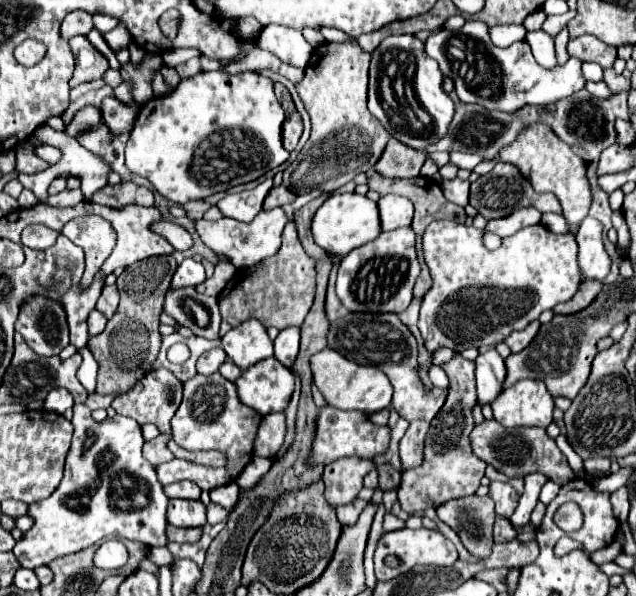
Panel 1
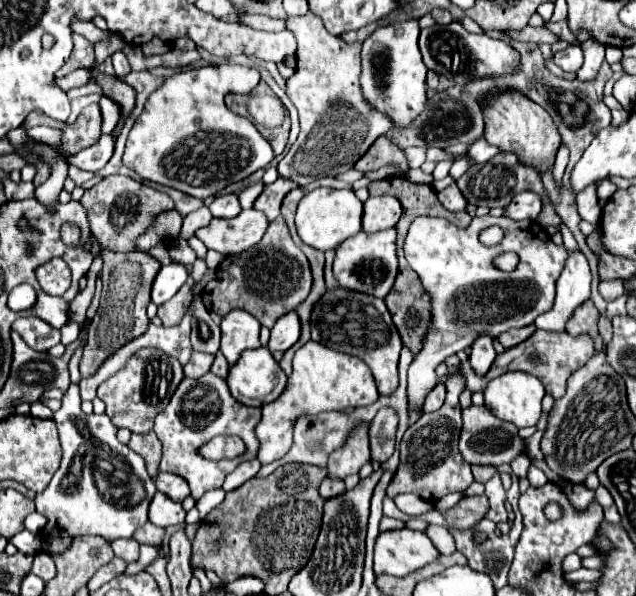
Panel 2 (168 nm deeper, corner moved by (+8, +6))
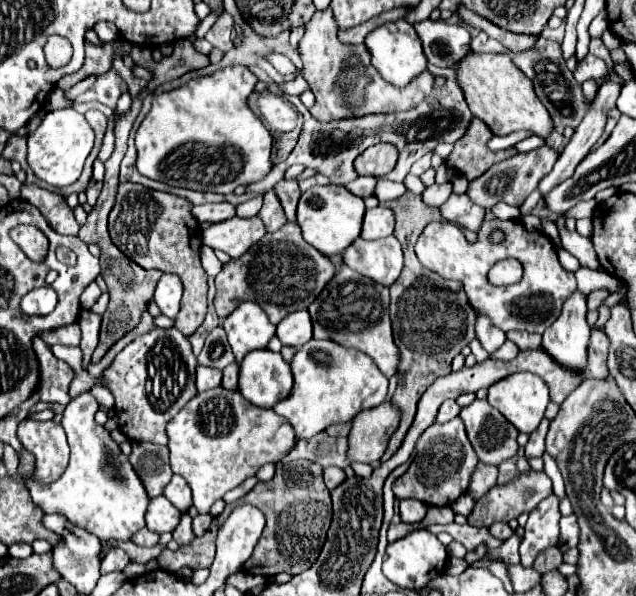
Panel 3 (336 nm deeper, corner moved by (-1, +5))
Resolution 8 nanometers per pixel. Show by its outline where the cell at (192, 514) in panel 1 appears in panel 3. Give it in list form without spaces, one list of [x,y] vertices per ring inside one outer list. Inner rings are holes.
[[[161,494],[157,498],[151,498],[145,520],[151,532],[157,532],[157,534],[173,532],[181,520],[181,512]]]

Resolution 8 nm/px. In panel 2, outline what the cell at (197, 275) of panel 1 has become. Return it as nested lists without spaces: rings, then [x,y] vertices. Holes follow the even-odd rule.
[[[172,263],[172,265],[164,265],[152,285],[152,303],[162,305],[166,303],[170,297],[174,297],[174,293],[184,285],[184,281],[188,279],[188,271],[184,265],[180,263]]]

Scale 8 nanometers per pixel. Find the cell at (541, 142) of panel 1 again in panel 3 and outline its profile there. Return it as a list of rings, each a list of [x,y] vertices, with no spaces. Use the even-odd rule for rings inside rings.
[[[471,52],[461,60],[457,80],[465,92],[465,100],[475,118],[481,118],[493,134],[507,136],[515,130],[531,130],[535,136],[547,140],[555,130],[549,112],[537,98],[531,80],[503,54],[475,54]]]

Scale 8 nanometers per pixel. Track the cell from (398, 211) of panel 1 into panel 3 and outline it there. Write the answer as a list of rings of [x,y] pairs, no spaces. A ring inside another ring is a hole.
[[[377,206],[377,208],[367,210],[367,214],[365,214],[361,238],[377,240],[377,238],[383,238],[383,236],[391,236],[393,228],[395,228],[393,210],[385,208],[385,206]]]

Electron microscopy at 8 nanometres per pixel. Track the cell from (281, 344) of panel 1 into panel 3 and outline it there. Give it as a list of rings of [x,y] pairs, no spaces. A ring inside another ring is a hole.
[[[299,310],[283,318],[281,324],[277,326],[277,338],[281,340],[283,346],[293,346],[293,348],[301,348],[305,342],[309,342],[313,338],[309,312]]]

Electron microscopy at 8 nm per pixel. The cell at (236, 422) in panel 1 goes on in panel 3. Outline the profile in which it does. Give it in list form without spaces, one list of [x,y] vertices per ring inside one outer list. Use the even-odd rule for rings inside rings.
[[[217,386],[197,392],[181,412],[167,424],[171,470],[183,476],[193,490],[193,504],[199,514],[207,514],[211,504],[239,486],[247,476],[267,462],[279,462],[293,446],[291,424],[273,410],[253,406],[237,390]]]

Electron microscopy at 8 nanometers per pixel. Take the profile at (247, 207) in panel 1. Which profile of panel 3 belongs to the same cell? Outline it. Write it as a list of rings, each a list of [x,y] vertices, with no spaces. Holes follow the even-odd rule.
[[[229,202],[193,206],[193,218],[197,218],[197,222],[223,222],[233,216],[235,216],[235,206]]]

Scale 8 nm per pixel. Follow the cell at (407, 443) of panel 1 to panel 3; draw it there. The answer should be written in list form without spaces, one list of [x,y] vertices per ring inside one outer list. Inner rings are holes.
[[[485,220],[477,234],[477,242],[469,244],[461,228],[453,222],[431,222],[419,236],[415,254],[427,270],[441,274],[445,280],[461,282],[469,304],[477,310],[477,314],[487,314],[493,326],[503,332],[525,330],[543,334],[545,328],[549,328],[559,316],[567,296],[577,288],[575,274],[559,264],[557,248],[551,238],[545,232],[529,232],[521,220]],[[493,228],[501,228],[505,232],[507,238],[501,244],[489,242],[489,232]],[[503,258],[517,258],[525,268],[523,278],[513,286],[491,286],[487,274],[491,266]]]

